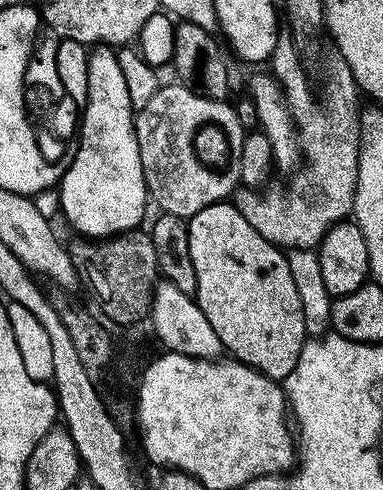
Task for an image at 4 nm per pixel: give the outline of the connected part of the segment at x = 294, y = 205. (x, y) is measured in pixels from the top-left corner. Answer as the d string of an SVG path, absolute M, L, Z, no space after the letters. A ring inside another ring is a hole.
M282 31L275 43L274 53L268 60L272 77L283 89L284 99L291 111L292 120L296 124L296 132L301 139L301 152L310 155L307 163L297 170L289 179L288 187L276 187L268 191L253 188L241 188L234 195L234 205L250 225L261 233L262 237L277 247L285 250L315 250L325 233L335 223L343 222L352 212L353 198L356 195L358 179L358 153L360 152L360 90L353 77L349 63L335 47L322 61L325 71L322 79L322 99L316 99L310 89L308 77L300 61L299 46L293 41L291 32Z

